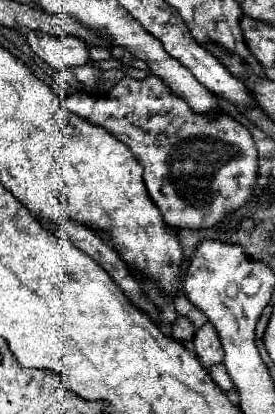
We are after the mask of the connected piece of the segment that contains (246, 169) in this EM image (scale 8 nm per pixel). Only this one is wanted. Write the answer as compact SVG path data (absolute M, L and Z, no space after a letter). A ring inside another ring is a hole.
M154 75L146 79L132 79L122 77L108 93L104 95L90 95L90 93L76 93L64 99L64 105L80 115L82 119L108 129L116 139L120 139L138 163L144 167L144 185L148 189L150 199L160 209L164 221L172 227L184 229L200 229L212 227L226 217L226 213L236 211L242 207L256 185L258 175L258 153L248 129L238 123L234 117L226 113L218 115L198 115L180 95L174 95L170 87L158 83ZM158 133L166 133L170 139L172 149L158 149L154 137Z

